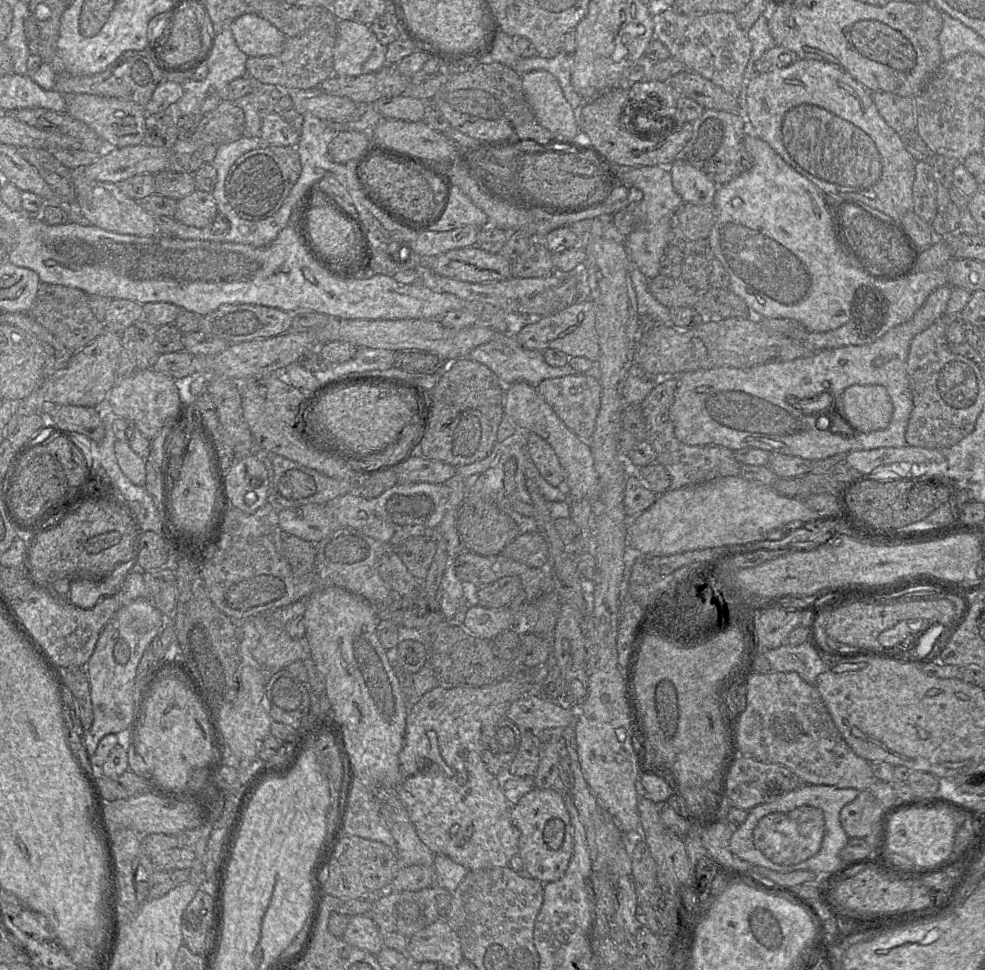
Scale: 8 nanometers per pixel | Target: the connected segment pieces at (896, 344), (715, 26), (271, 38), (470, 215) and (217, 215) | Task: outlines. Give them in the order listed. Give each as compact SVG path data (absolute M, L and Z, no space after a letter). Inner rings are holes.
M950 285L935 289L910 320L889 329L883 336L869 344L827 348L792 360L767 362L747 368L719 367L679 375L679 384L669 410L675 436L687 445L719 445L732 451L755 447L772 453L799 456L810 461L834 455L846 455L849 452L860 450L906 446L905 433L914 407L907 373L910 344L917 334L930 327L946 313L951 289ZM852 385L881 385L887 389L894 411L891 421L885 429L862 433L853 429L845 419L840 418L837 414L827 416L822 410L818 413L805 414L795 409L787 401L788 395L803 399L815 398L817 394L828 392L837 400L838 407L844 415L842 394L846 388Z
M662 3L650 7L655 39L666 45L672 57L682 61L687 70L700 74L732 95L742 95L752 45L747 31L738 25L735 13L714 12L690 16L680 14L672 6L663 6Z
M244 14L230 24L235 42L248 57L279 55L285 48L286 36L266 19Z
M453 185L443 214L428 229L450 231L465 225L486 228L489 219L458 186Z
M197 189L177 200L177 209L173 217L181 224L210 229L215 233L225 232L229 228L229 221L218 211L211 192Z

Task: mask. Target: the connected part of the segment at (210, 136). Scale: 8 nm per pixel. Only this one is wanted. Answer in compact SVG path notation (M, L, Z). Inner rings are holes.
M224 99L210 112L198 119L191 138L205 145L221 145L234 142L244 136L245 116L243 110L234 102Z

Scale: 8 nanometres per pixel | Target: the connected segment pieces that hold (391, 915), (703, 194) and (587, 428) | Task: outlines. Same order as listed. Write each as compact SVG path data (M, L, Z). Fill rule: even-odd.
M432 885L419 891L397 891L388 889L373 903L370 917L375 922L384 947L406 953L411 937L440 918L447 919L452 893L438 885Z
M676 159L670 165L672 184L684 203L712 205L718 186L702 171Z
M581 373L545 379L535 389L572 432L585 441L591 439L601 397L601 385L595 374Z

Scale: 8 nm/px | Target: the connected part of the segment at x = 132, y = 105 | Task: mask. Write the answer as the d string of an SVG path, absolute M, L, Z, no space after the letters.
M70 94L65 96L66 113L80 120L99 135L107 147L122 148L143 143L146 111L135 102L113 97L91 94Z

